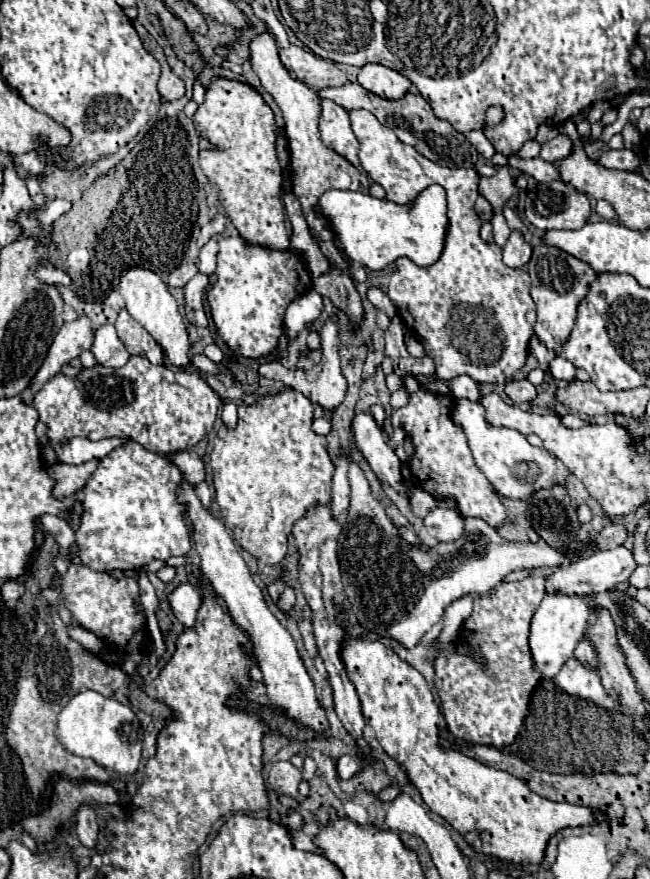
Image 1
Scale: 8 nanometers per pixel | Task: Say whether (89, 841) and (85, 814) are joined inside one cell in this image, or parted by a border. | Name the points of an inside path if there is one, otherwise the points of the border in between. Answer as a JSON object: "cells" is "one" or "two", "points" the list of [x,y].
{"cells":"one","points":[[86,837]]}

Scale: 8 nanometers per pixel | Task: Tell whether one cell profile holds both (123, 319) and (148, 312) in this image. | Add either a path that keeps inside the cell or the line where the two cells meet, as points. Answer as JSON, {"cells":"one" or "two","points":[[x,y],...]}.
{"cells":"two","points":[[124,307],[163,349],[163,364]]}

